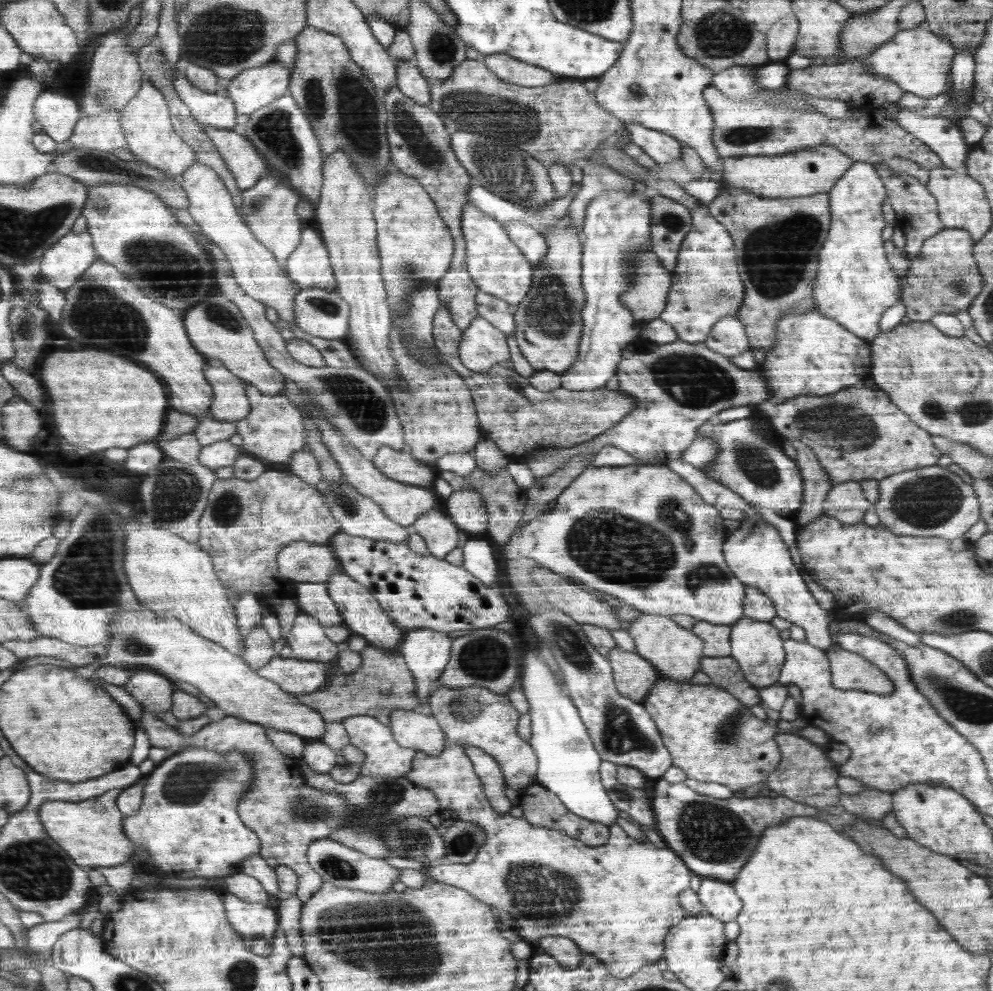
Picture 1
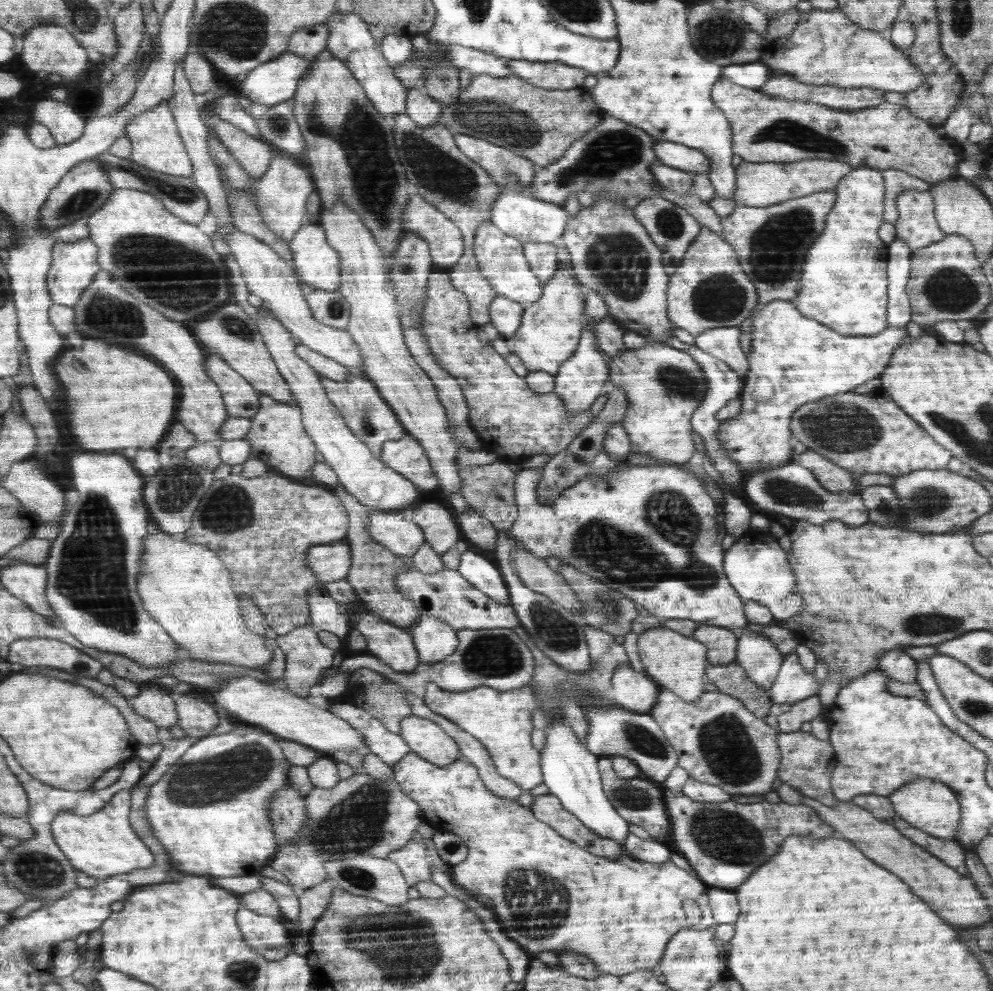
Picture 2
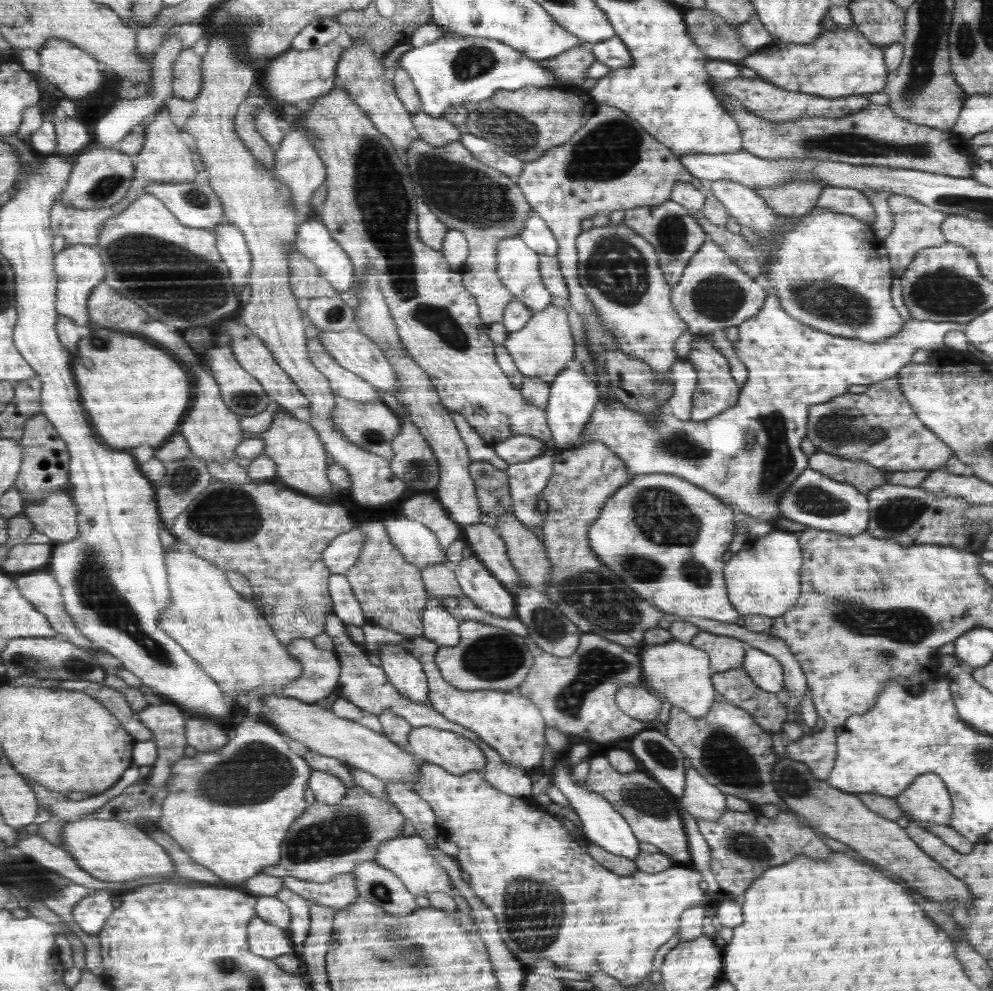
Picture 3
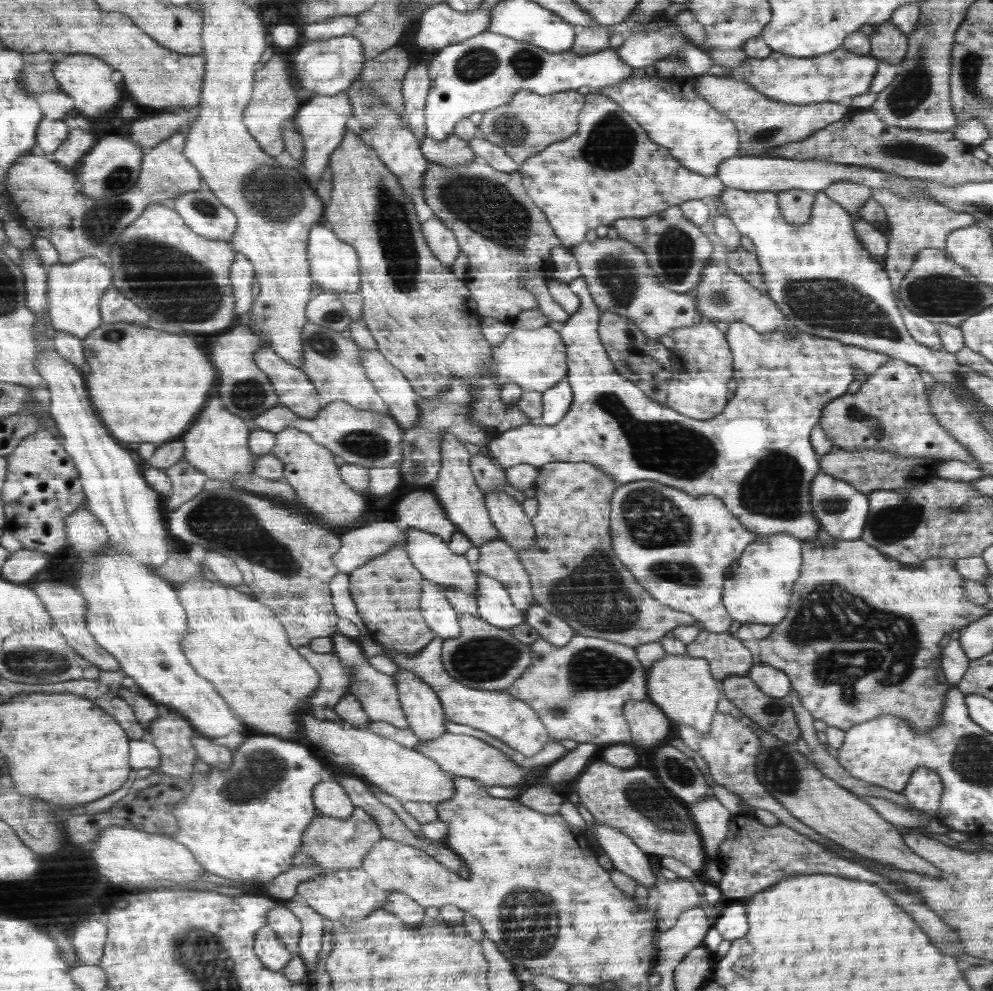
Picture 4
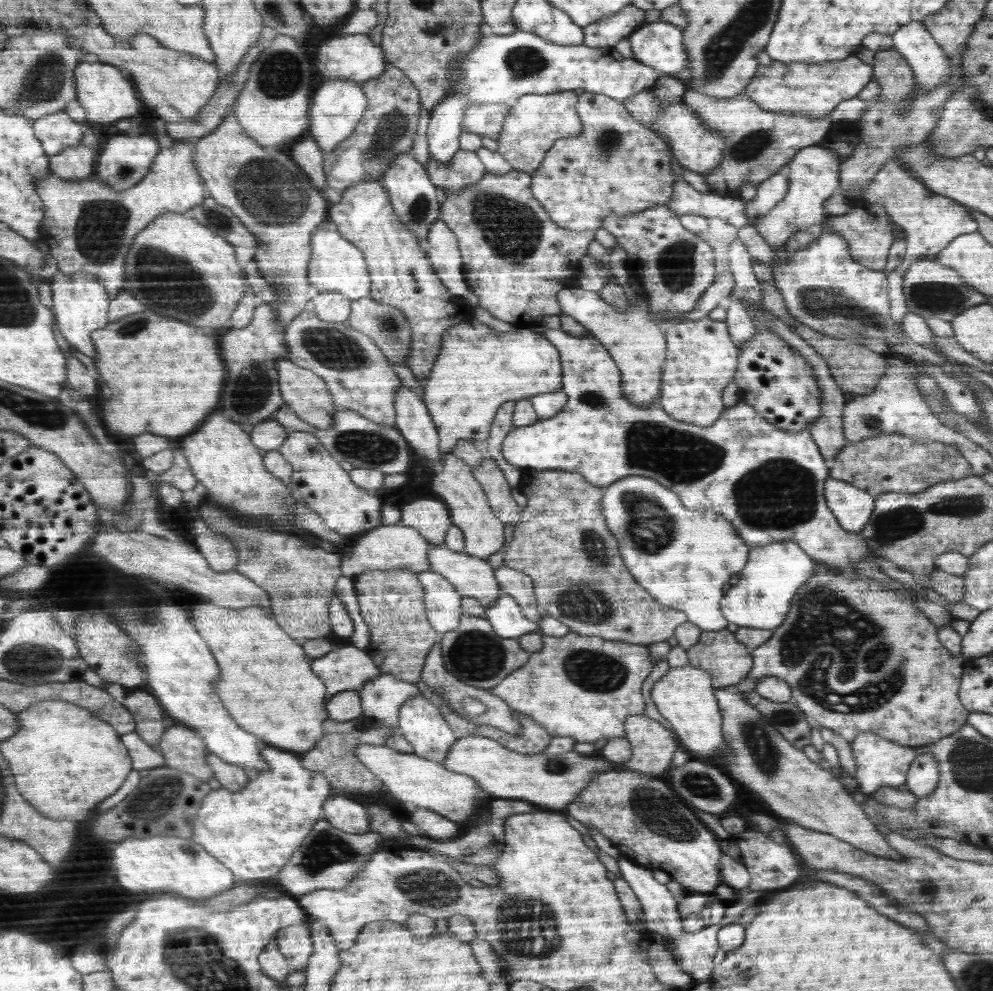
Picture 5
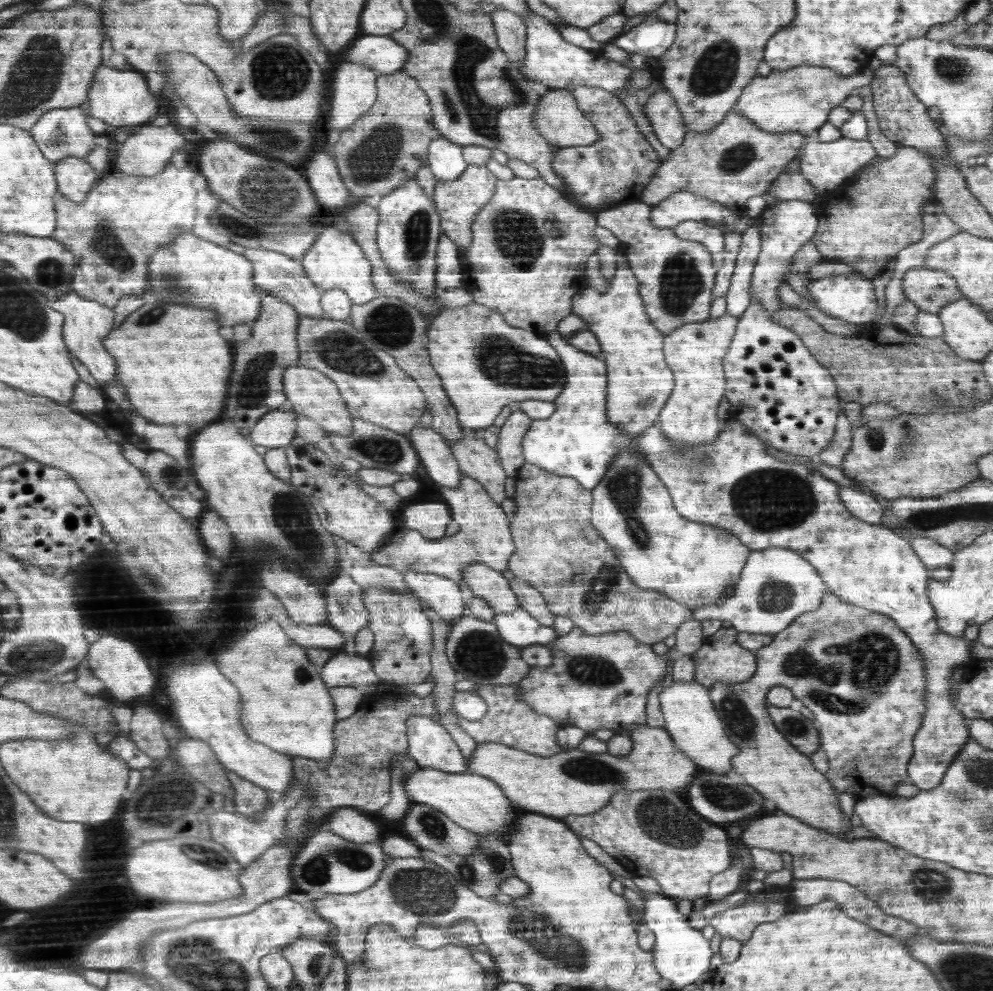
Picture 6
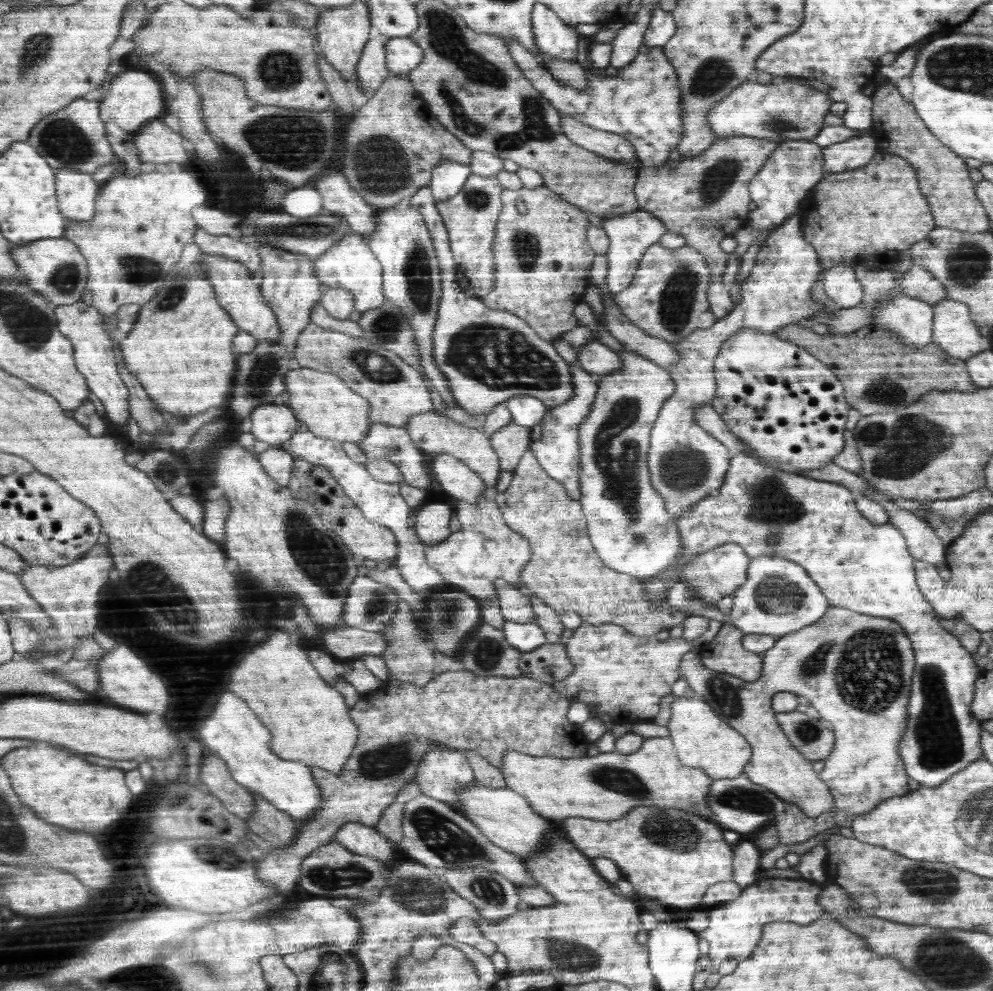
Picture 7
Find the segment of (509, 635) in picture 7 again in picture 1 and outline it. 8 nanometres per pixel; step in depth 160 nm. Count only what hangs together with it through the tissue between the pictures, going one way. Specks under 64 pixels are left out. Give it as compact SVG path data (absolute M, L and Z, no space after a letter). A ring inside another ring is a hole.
M468 536L461 547L463 550L462 566L471 571L487 587L498 588L494 580L498 578L498 566L492 546L486 539L479 536ZM494 586L494 587L493 587Z

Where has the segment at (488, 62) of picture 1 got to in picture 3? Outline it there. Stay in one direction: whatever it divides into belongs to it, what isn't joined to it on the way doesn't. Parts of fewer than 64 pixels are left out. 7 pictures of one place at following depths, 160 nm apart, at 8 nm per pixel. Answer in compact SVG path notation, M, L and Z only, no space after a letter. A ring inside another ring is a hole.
M585 41L558 57L541 60L543 66L547 66L555 74L555 78L559 78L558 84L561 86L565 84L581 86L587 78L585 72L594 61L591 43Z

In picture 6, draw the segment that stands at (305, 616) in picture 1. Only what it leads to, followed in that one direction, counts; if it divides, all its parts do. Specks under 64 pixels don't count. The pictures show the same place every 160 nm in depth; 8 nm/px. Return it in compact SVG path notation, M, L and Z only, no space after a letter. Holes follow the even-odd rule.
M344 651L335 652L331 661L322 666L321 676L327 683L328 690L344 686L362 688L380 682L374 673L372 663L365 656L349 656Z

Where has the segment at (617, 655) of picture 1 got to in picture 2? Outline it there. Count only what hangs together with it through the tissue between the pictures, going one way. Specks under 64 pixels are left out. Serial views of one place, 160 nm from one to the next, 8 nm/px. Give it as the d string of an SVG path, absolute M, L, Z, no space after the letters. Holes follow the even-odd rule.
M620 666L611 680L610 695L616 705L633 713L646 714L658 704L658 686L646 673Z

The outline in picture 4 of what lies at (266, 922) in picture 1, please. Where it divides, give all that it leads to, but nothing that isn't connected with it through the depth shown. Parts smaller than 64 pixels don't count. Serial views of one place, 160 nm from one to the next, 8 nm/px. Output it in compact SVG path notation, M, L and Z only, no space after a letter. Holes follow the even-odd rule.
M267 924L256 934L255 953L270 970L281 971L291 962L290 951Z

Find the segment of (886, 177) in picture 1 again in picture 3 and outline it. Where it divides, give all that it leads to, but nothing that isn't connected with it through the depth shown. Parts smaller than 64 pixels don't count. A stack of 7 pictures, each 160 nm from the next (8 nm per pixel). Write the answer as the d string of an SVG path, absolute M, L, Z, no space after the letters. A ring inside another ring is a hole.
M892 195L888 198L888 202L891 214L894 216L895 227L883 240L883 244L893 276L904 272L924 249L943 246L947 243L942 231L942 226L947 222L947 215L942 211L922 205L920 201L908 196Z

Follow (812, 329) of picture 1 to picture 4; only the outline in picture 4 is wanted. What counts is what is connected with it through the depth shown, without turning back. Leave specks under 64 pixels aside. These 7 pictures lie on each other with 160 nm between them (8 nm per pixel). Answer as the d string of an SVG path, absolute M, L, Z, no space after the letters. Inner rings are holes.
M579 276L572 282L568 282L567 285L579 295L582 301L578 312L571 314L568 322L557 326L558 332L562 335L563 341L567 345L568 373L566 377L571 383L571 389L574 391L574 400L572 401L571 409L567 412L564 420L560 421L558 425L546 426L533 423L496 435L487 445L487 450L491 452L492 457L495 458L495 462L499 463L504 470L518 465L530 465L540 468L552 462L584 462L586 464L594 464L596 468L602 469L607 475L610 475L617 486L634 481L653 480L664 483L666 486L673 486L678 490L687 491L687 493L692 496L704 497L710 495L719 498L722 502L726 503L727 509L731 511L748 530L756 534L756 536L762 536L762 534L768 536L768 534L788 533L800 539L802 542L814 542L816 533L822 529L822 522L819 522L818 517L816 517L814 513L814 509L812 509L810 490L812 489L814 478L822 472L822 464L821 458L818 456L811 442L811 430L820 421L822 410L824 410L830 402L834 401L835 398L842 397L843 394L846 393L848 386L855 380L856 370L863 370L865 374L870 374L871 376L879 370L891 356L884 353L877 353L876 351L864 350L857 346L850 346L832 339L797 332L796 330L793 335L783 332L763 333L756 331L755 328L748 323L739 321L730 323L726 337L731 347L732 356L735 358L734 380L737 382L737 389L733 392L732 400L730 404L726 406L723 413L711 418L710 421L701 421L700 419L690 418L688 415L680 414L679 411L674 410L667 404L648 398L634 382L622 376L618 369L616 369L614 362L611 361L607 354L606 347L602 343L599 334L599 307L596 306L595 299L591 297L590 287L587 285L587 282Z

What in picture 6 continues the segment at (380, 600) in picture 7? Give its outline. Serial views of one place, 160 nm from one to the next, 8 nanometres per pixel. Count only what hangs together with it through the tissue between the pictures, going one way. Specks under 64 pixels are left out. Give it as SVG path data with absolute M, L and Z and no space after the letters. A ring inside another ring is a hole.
M336 576L325 590L330 613L326 624L340 632L352 634L368 627L369 614L363 603L363 587L356 584L352 577Z

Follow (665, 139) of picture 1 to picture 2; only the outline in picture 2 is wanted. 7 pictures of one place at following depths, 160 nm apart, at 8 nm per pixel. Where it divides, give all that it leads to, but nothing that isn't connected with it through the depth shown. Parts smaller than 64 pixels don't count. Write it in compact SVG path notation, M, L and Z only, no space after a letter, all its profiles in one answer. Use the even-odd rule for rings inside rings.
M656 140L654 151L659 157L659 162L694 175L709 174L709 160L695 148L688 148L683 144L665 140Z

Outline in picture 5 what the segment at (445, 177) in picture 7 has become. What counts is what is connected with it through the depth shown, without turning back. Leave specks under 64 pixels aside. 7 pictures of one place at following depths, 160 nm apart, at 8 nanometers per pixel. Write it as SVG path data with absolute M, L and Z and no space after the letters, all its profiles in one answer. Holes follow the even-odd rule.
M522 30L506 36L483 36L478 45L471 48L457 70L459 73L455 76L455 81L451 82L454 93L429 113L429 154L441 163L451 161L460 149L461 124L465 110L471 104L512 105L524 94L560 93L574 91L576 88L605 94L623 103L638 93L653 88L660 77L656 69L626 58L615 47L590 47L584 44L562 46Z

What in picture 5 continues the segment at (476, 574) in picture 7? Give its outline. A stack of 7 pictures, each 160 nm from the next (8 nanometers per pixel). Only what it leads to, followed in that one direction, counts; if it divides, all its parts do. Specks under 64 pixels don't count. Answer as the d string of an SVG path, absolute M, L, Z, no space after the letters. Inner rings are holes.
M452 450L444 458L444 468L435 474L432 488L451 507L452 522L463 532L465 545L460 552L487 560L504 546L504 522L487 502L482 484L475 478L471 467L455 456ZM379 526L351 540L343 556L343 575L353 577L369 570L412 569L417 574L430 572L428 549L430 542L414 527Z

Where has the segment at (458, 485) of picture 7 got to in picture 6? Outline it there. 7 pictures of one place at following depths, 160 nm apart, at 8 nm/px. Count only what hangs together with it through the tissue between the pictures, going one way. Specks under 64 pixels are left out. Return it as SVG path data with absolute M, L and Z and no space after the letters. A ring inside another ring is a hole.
M418 420L409 437L415 443L431 480L442 487L457 487L461 481L462 472L450 446L445 443L441 434L431 426L423 426Z

